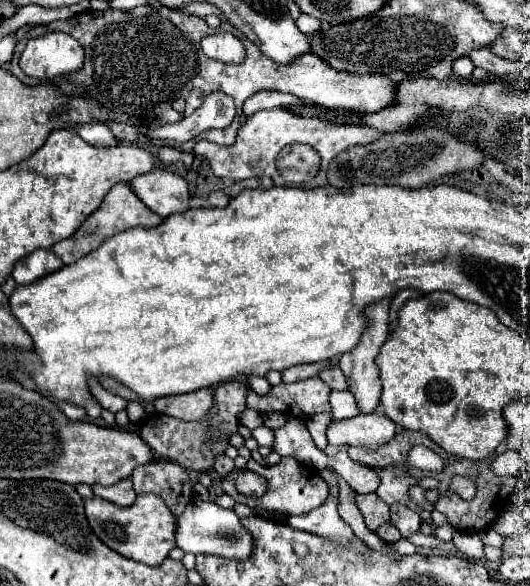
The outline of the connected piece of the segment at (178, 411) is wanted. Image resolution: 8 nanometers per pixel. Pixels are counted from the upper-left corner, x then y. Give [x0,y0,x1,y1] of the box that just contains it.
[154,388,214,420]

